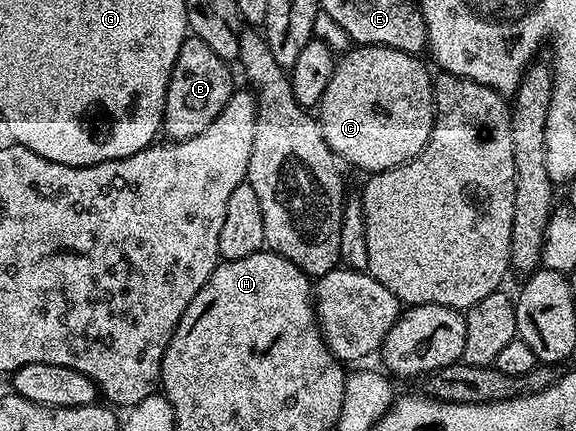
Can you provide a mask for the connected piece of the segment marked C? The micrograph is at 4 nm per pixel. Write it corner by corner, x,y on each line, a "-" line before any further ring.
360,44
352,47
350,51
336,63
335,69
333,70
333,78
329,78
329,86
325,88
325,94
319,103
317,119
319,128
323,132
325,142
332,148
336,157
338,157
344,165
352,164
353,167
360,168
363,174
374,174
376,172
384,172
390,168
396,168
402,164
407,164
413,157
420,156
420,154
423,153
423,148
429,142
431,131
435,125
435,86
432,73
427,73
426,66
423,65
419,59
420,57
418,55
410,52
402,52
396,48
390,48
389,46

